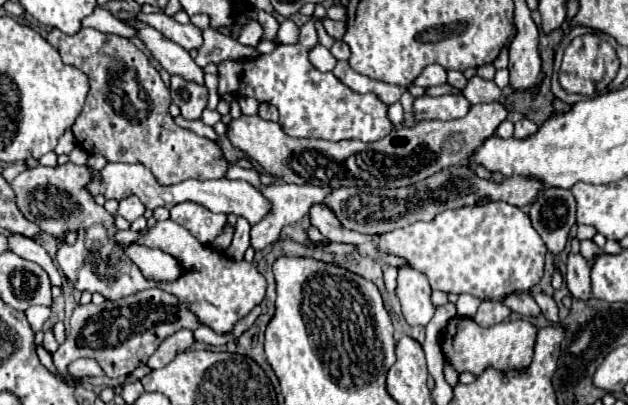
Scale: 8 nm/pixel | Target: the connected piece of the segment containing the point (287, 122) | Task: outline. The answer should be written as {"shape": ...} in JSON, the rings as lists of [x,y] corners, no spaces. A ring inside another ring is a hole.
{"shape":[[[312,16],[306,24],[300,26],[300,40],[296,44],[290,44],[290,46],[280,44],[280,46],[276,46],[276,50],[272,54],[262,54],[258,58],[250,58],[246,61],[226,60],[218,64],[219,96],[225,93],[235,95],[240,89],[240,94],[244,94],[244,96],[248,94],[248,96],[256,98],[258,102],[274,104],[280,114],[280,124],[288,136],[322,138],[322,140],[330,140],[330,142],[340,142],[340,140],[374,142],[374,140],[388,136],[388,132],[392,132],[392,122],[388,118],[388,104],[384,104],[374,92],[368,92],[368,94],[352,92],[348,86],[344,86],[340,80],[336,80],[336,76],[332,72],[320,72],[310,64],[308,52],[318,44],[318,34],[316,34],[314,24],[316,24],[316,18]]]}

